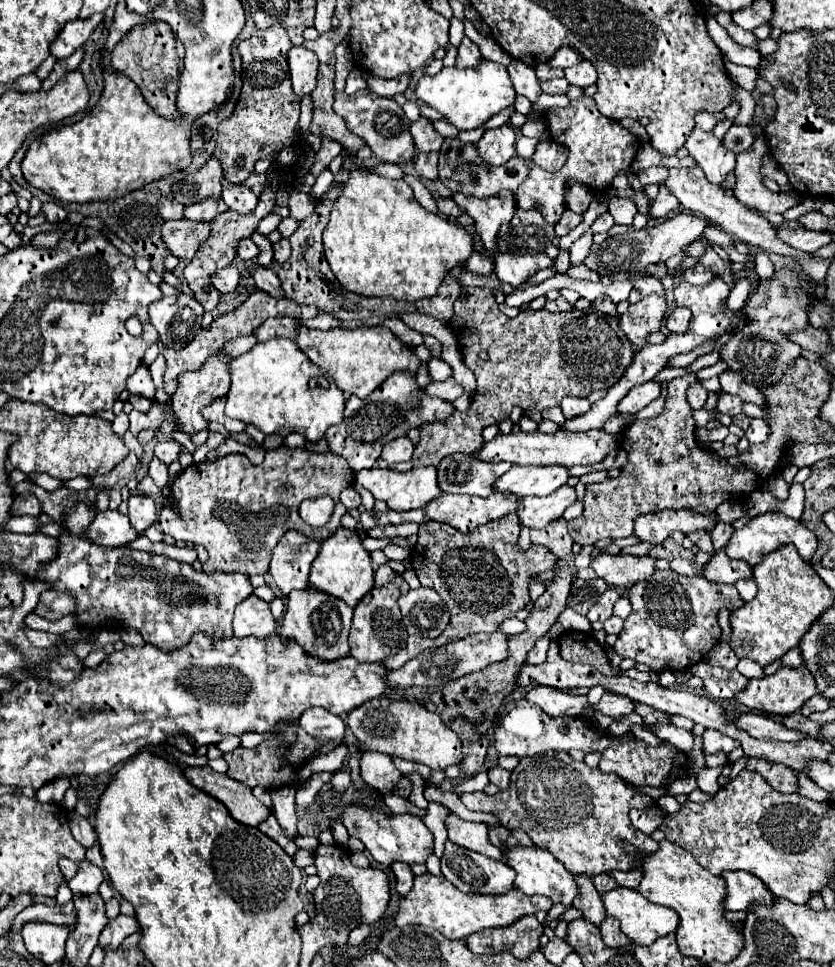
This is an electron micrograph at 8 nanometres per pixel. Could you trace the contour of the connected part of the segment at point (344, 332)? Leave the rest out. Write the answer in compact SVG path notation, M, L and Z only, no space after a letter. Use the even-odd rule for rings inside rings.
M301 327L297 337L295 337L297 347L315 363L325 377L335 379L335 385L351 395L357 397L367 397L389 373L397 369L407 369L411 373L417 373L419 369L419 359L413 353L413 349L397 339L391 329L387 327L355 327L355 329L307 329Z

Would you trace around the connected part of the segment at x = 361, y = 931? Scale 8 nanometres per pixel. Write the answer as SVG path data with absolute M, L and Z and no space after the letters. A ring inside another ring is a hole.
M363 923L363 925L359 925L359 927L355 927L351 933L349 933L348 943L353 946L359 945L365 937L369 935L369 927Z

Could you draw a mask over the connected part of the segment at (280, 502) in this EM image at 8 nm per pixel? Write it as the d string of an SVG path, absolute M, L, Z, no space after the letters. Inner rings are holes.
M279 447L279 449L275 449L275 451L267 451L265 453L265 459L263 459L263 463L259 463L259 465L253 465L245 455L225 455L225 457L221 457L221 459L217 459L217 461L213 461L213 463L195 463L195 465L191 465L191 467L187 467L179 477L177 477L177 481L173 483L173 489L171 489L171 495L173 495L173 503L175 503L175 507L179 509L177 513L173 511L173 509L161 509L159 511L159 519L157 519L157 525L159 525L159 529L165 533L165 535L171 535L171 537L175 537L175 541L185 541L185 543L189 543L189 545L203 545L205 549L207 549L207 553L209 553L209 559L203 563L203 573L243 573L243 575L265 575L267 573L267 569L269 569L269 561L271 561L271 555L273 555L273 549L275 549L275 545L277 545L277 541L285 535L285 531L287 529L297 529L297 531L301 531L301 533L305 533L307 537L311 537L311 539L317 539L317 541L323 541L323 539L327 539L339 525L341 525L341 517L347 513L347 509L345 509L345 505L339 501L339 493L345 489L345 487L349 487L353 483L353 471L349 469L349 465L345 465L345 459L343 457L333 457L333 453L309 453L309 451L305 451L305 449L287 449L287 447ZM319 495L329 495L333 501L335 501L335 513L333 513L333 517L331 517L331 521L325 525L325 527L311 527L311 525L307 525L301 517L299 517L299 503L303 501L303 499L307 499L307 497L319 497Z

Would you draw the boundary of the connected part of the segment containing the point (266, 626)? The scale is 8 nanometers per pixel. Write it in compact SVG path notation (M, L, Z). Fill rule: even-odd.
M249 595L245 601L241 601L235 609L233 617L233 629L235 637L271 637L275 633L275 619L271 615L269 605L259 599L257 595Z

